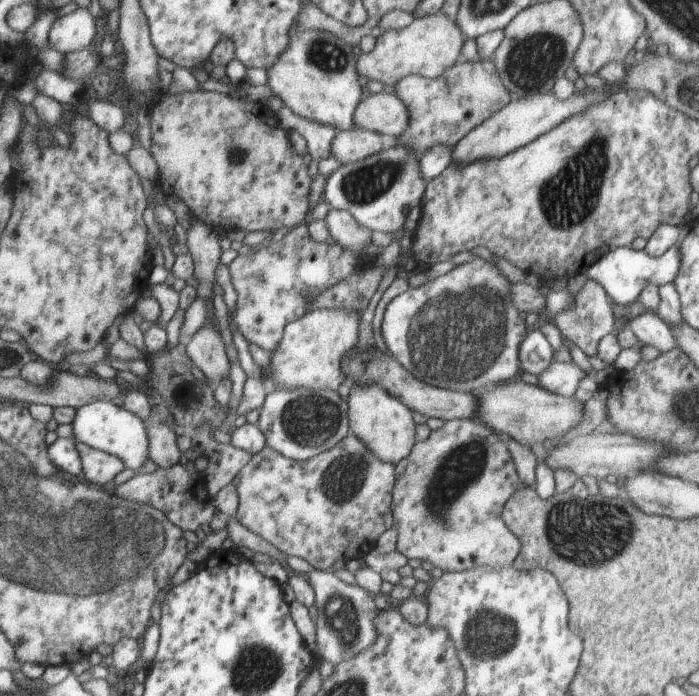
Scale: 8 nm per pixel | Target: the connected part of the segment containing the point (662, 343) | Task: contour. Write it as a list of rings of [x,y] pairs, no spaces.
[[[655,311],[644,312],[636,318],[632,318],[627,325],[636,334],[641,342],[641,346],[654,346],[656,350],[660,350],[660,354],[666,354],[675,347],[674,336],[670,332],[670,328],[666,326],[666,322]]]

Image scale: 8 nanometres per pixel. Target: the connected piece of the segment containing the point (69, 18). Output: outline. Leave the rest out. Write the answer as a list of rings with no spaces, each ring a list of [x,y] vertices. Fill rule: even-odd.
[[[79,6],[66,16],[57,17],[49,32],[50,49],[62,54],[88,48],[96,36],[96,18],[88,8]]]

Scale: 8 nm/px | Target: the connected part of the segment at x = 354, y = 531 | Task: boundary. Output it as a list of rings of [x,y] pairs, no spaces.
[[[352,433],[334,448],[308,460],[297,461],[278,454],[266,445],[236,473],[233,484],[239,496],[238,522],[276,546],[287,557],[298,556],[314,569],[332,570],[340,561],[360,560],[375,548],[377,540],[393,527],[392,494],[395,487],[395,464],[378,460]]]

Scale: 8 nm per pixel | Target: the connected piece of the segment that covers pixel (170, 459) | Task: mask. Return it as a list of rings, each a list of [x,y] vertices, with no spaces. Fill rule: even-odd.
[[[154,424],[150,426],[150,459],[160,468],[170,468],[180,464],[182,452],[176,445],[176,433],[170,430],[166,424]]]

